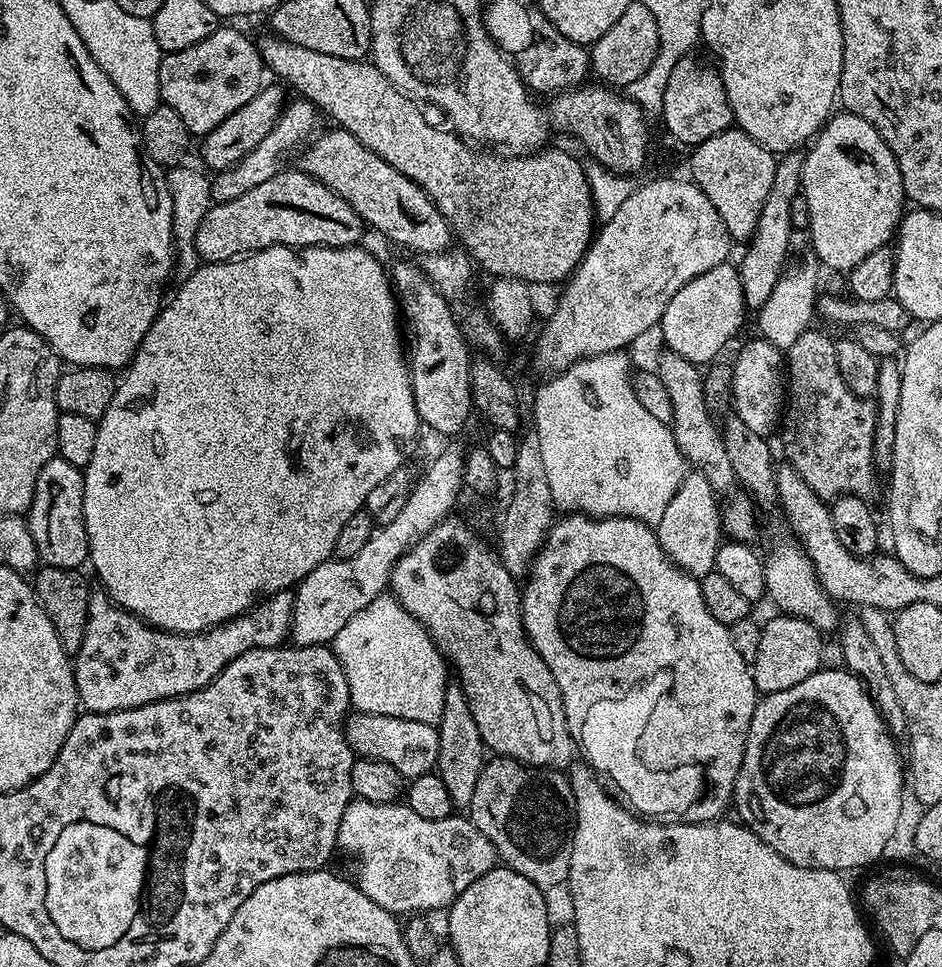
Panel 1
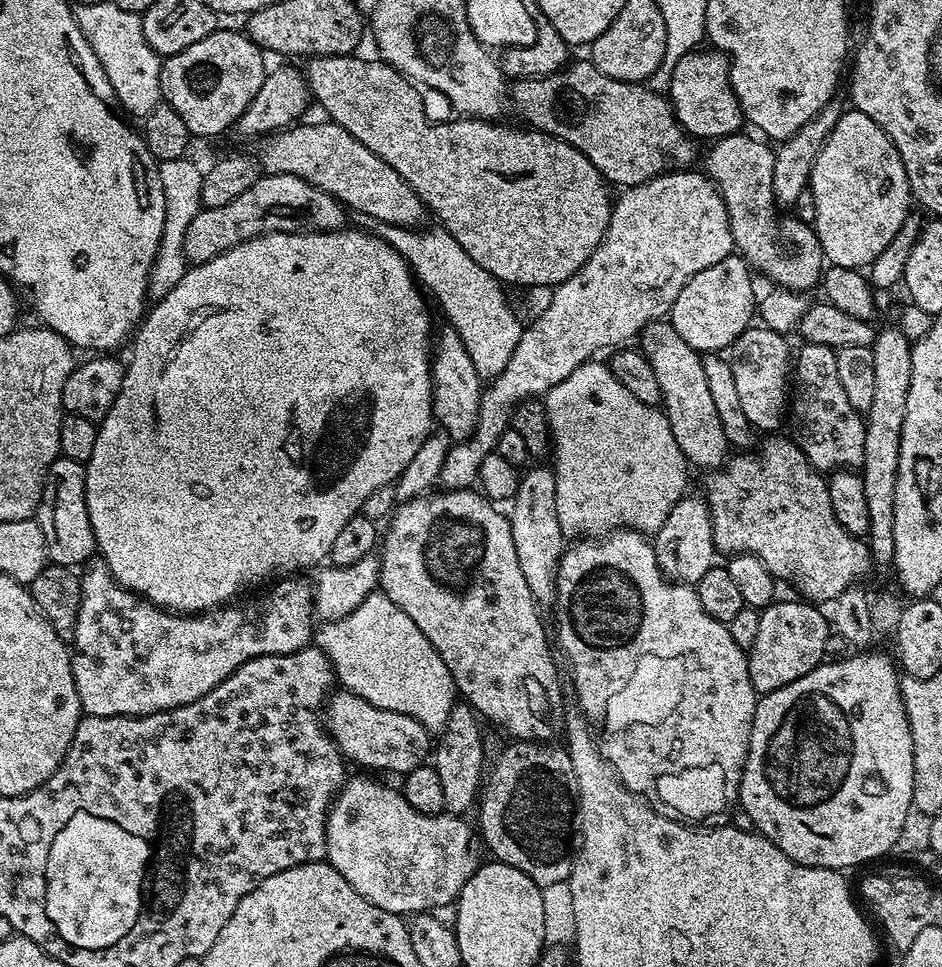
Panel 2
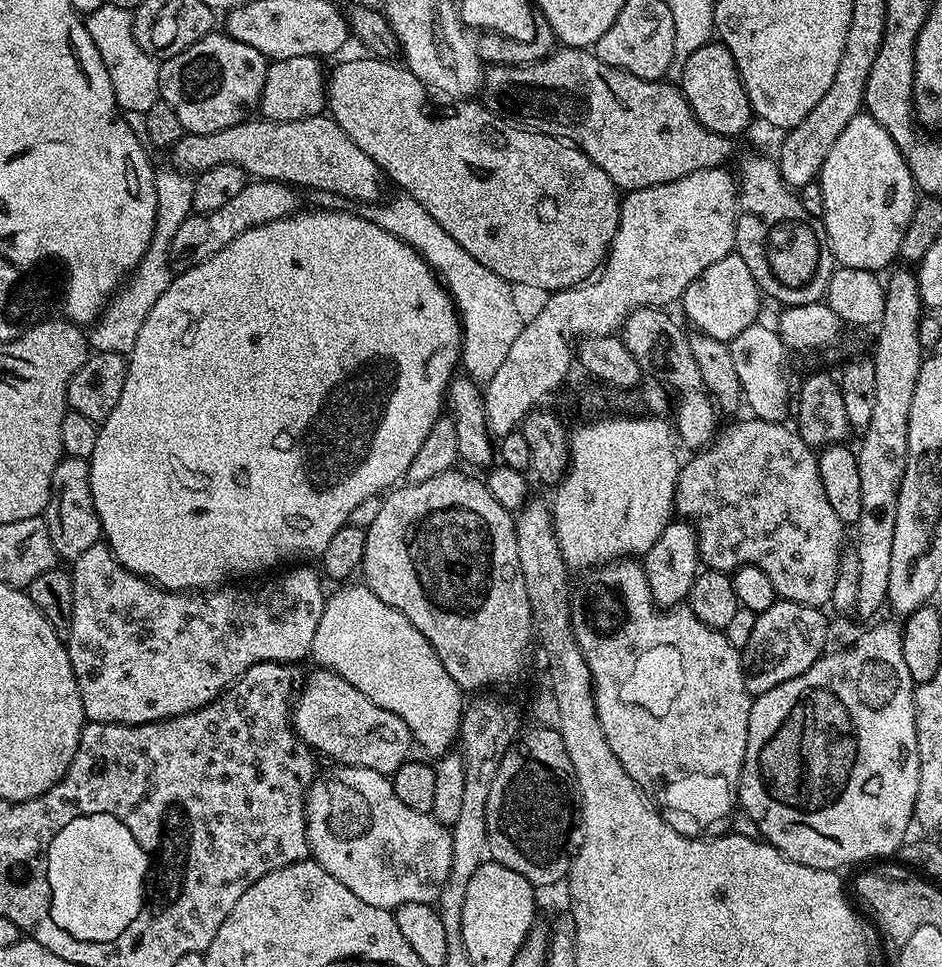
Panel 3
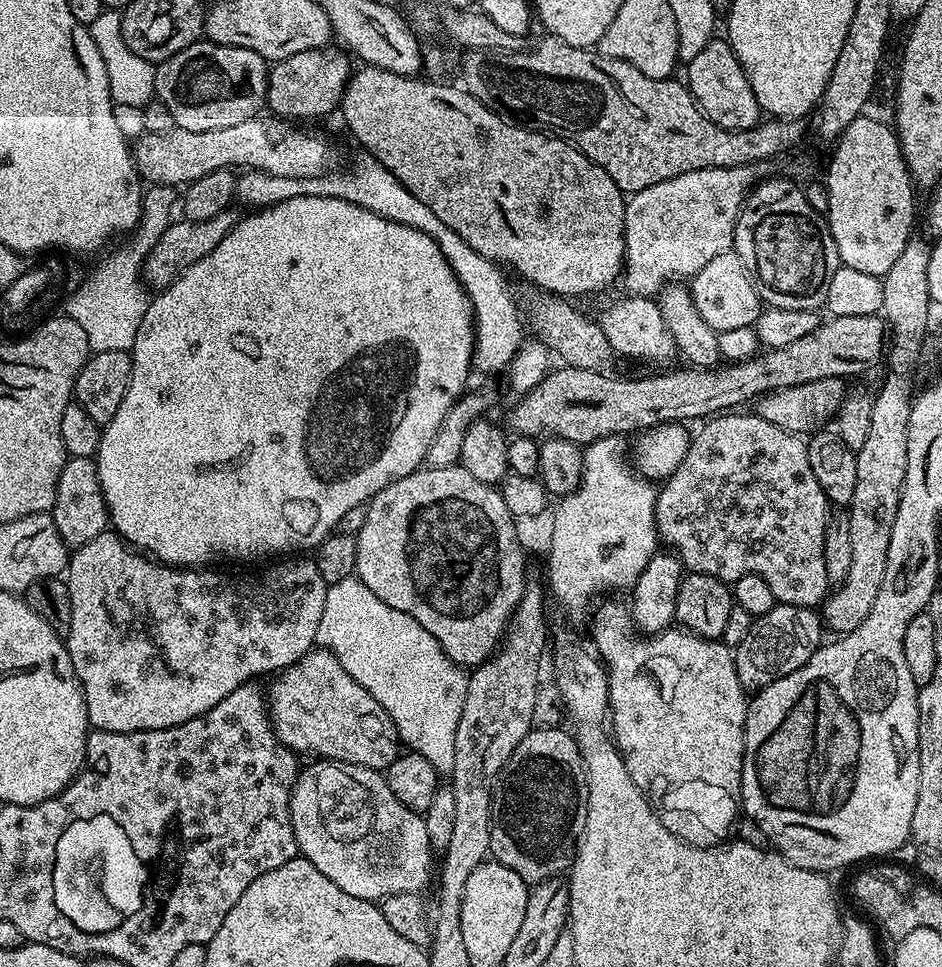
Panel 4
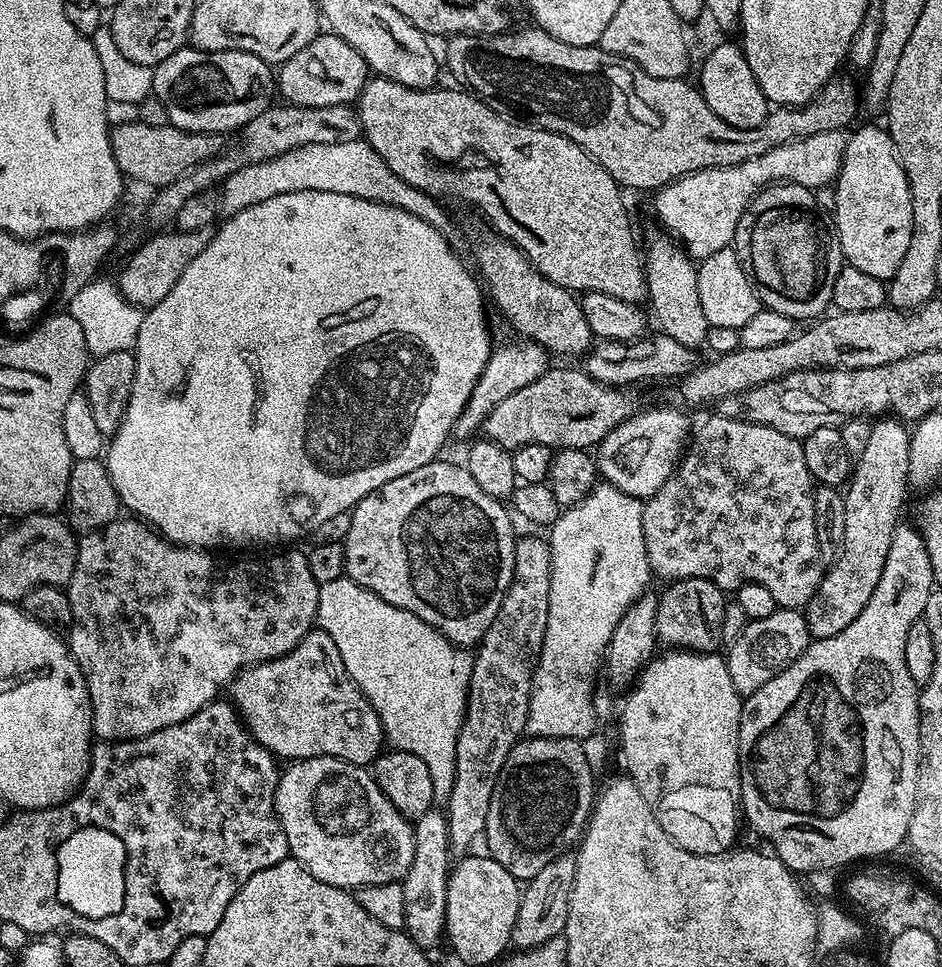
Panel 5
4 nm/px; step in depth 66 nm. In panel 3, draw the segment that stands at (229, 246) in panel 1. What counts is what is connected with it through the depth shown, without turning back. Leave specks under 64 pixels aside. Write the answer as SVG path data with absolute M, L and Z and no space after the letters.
M253 179L241 192L226 206L213 212L198 212L185 218L185 221L174 234L171 255L175 263L180 266L191 266L201 264L206 258L218 254L238 234L250 230L254 226L262 226L266 222L272 222L283 216L291 216L297 211L296 205L297 189L290 184L283 184L278 180Z

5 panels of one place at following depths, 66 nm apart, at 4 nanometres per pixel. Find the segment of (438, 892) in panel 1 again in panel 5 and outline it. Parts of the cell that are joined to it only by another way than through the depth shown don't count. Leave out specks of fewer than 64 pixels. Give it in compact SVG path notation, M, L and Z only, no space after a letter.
M315 756L309 760L297 760L289 763L280 773L280 781L276 787L276 816L280 819L282 830L286 834L286 842L291 859L304 865L306 870L310 870L310 874L314 874L314 878L318 878L318 882L326 882L335 888L347 888L349 890L359 890L366 886L374 886L375 884L395 884L403 881L414 862L414 852L416 850L416 829L413 821L399 812L390 802L390 798L386 798L386 794L382 794L382 790L378 786L378 782L372 777L371 771L367 767L351 764L345 760L339 760L333 756Z

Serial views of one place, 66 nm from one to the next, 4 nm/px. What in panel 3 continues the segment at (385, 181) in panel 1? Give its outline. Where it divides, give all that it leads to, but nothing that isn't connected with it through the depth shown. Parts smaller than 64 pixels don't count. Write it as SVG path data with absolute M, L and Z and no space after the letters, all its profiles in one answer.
M331 115L290 122L252 119L245 118L234 126L226 126L226 130L214 130L214 134L185 134L170 149L171 163L189 174L205 172L210 166L234 164L257 180L278 180L301 189L317 188L348 200L376 202L381 199L380 167L336 125Z

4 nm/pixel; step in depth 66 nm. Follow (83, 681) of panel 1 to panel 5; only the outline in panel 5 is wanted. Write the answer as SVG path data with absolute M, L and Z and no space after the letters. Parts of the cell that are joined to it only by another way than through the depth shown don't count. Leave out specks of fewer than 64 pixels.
M118 518L79 537L74 574L66 586L72 607L72 626L67 633L66 643L84 675L92 703L92 731L100 740L140 740L158 730L166 730L166 726L178 726L178 722L186 722L186 718L217 699L223 693L220 691L223 688L225 691L231 685L238 672L288 655L313 631L321 586L314 582L314 574L310 574L310 562L303 551L280 550L277 556L268 556L265 560L219 560L215 551L173 544L139 518L124 519Z

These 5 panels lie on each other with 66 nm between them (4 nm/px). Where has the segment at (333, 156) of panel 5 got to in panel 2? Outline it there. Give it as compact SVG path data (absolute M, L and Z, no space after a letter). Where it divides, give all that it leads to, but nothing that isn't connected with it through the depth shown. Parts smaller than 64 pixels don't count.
M377 223L374 232L375 235L384 237L388 245L409 264L413 275L427 289L430 296L432 291L433 298L440 303L440 308L448 319L445 321L458 334L458 338L462 338L462 346L466 354L470 354L470 362L474 362L474 370L481 381L491 382L498 374L502 374L502 370L506 368L506 362L510 362L510 354L514 354L514 346L518 346L522 324L516 321L516 316L508 305L508 296L504 293L505 285L496 280L494 274L482 270L482 266L478 266L478 262L474 262L474 258L470 258L470 254L466 254L462 246L458 246L456 239L443 226L435 227L428 228L425 232L416 232L420 230L399 228L396 224Z

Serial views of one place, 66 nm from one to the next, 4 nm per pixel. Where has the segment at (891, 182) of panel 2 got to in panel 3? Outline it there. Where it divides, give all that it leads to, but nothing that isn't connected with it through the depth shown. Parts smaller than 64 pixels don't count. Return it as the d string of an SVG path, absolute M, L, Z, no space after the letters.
M861 114L850 118L850 122L838 134L838 142L830 146L824 165L820 167L818 183L822 190L822 217L832 247L832 258L837 265L879 273L893 259L897 259L900 242L916 209L918 189L912 180L908 164L898 150L894 138L873 116Z

